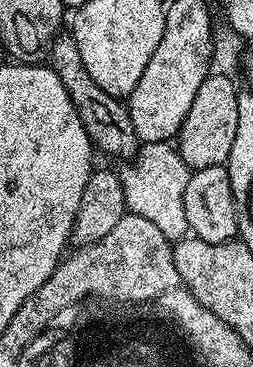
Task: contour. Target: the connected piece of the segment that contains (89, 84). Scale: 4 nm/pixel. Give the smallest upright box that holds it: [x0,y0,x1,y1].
[47,34,141,161]

